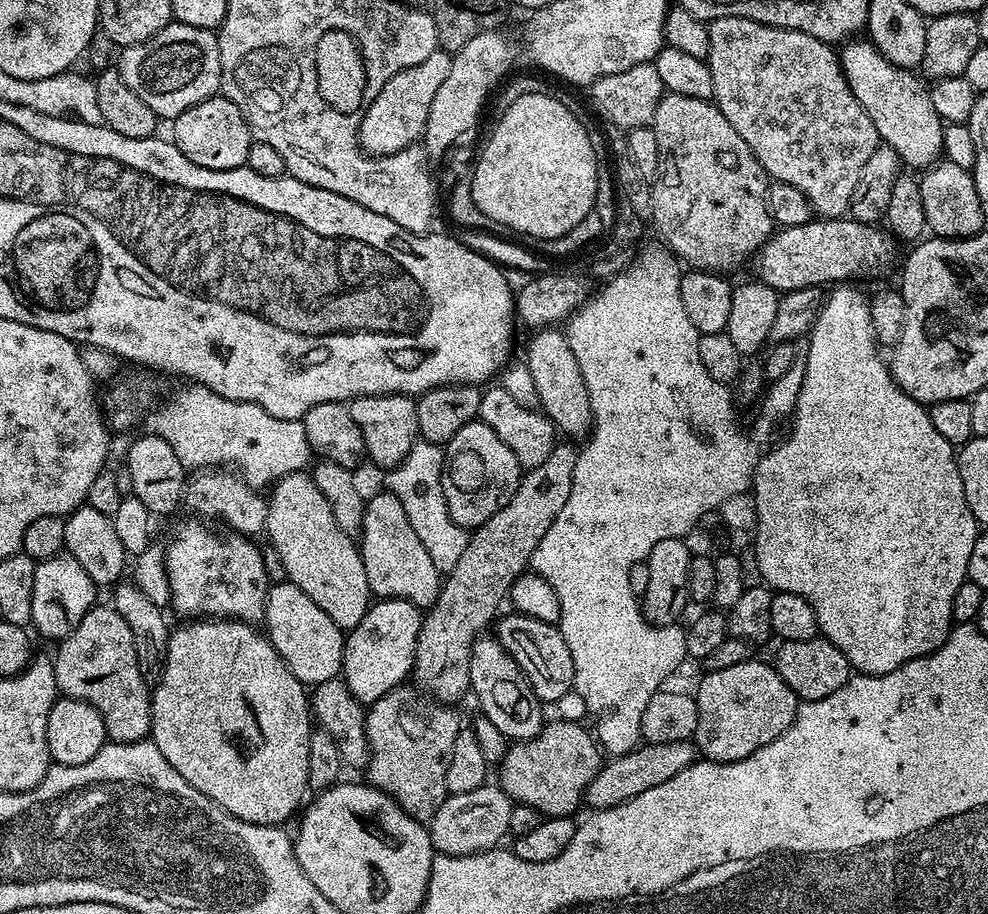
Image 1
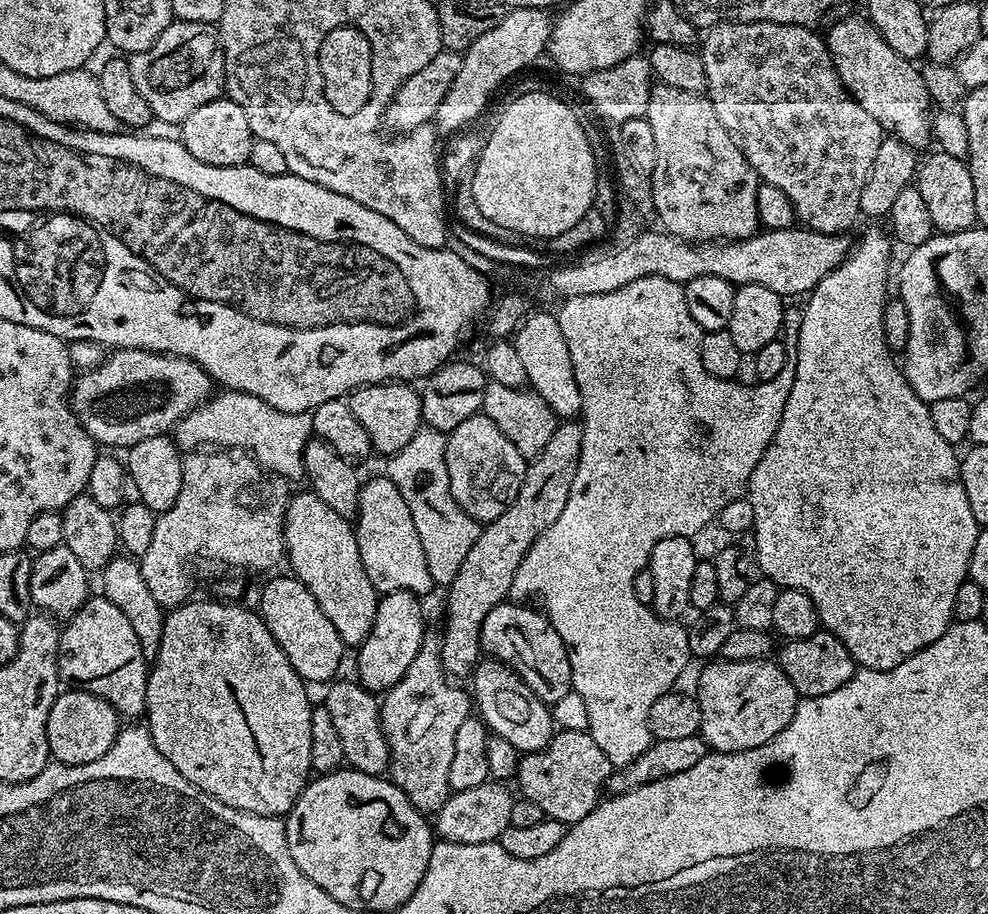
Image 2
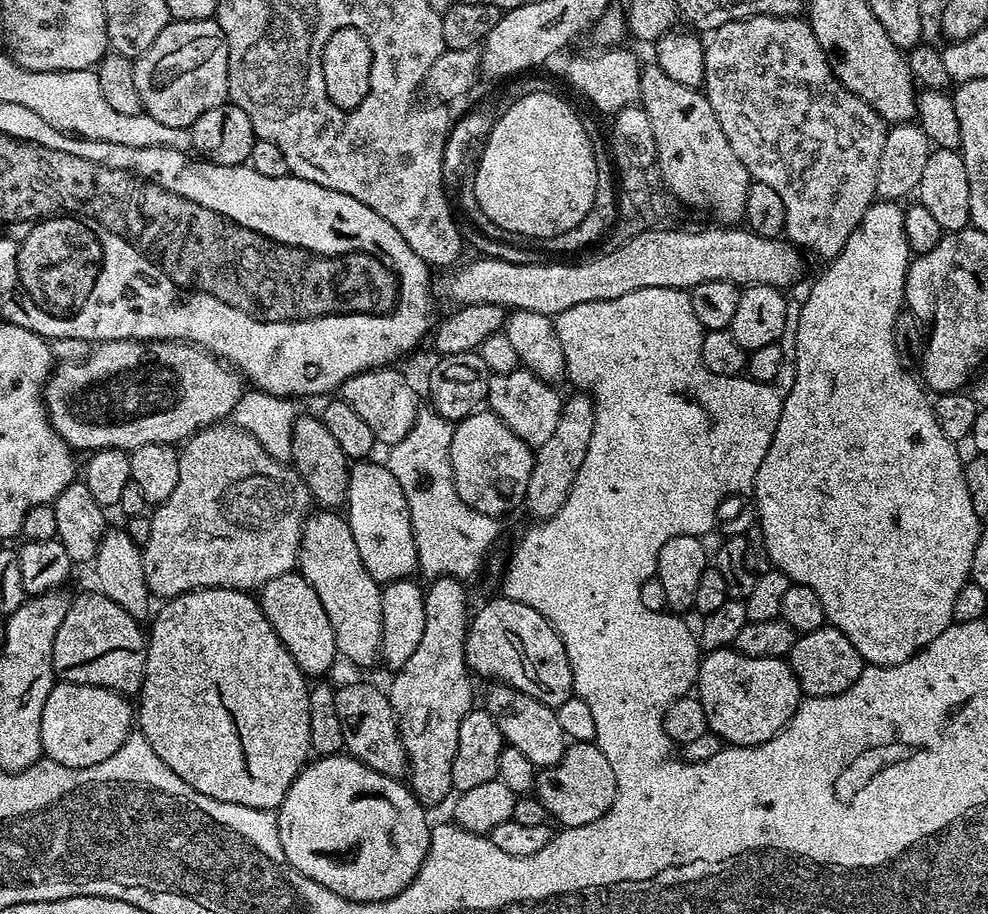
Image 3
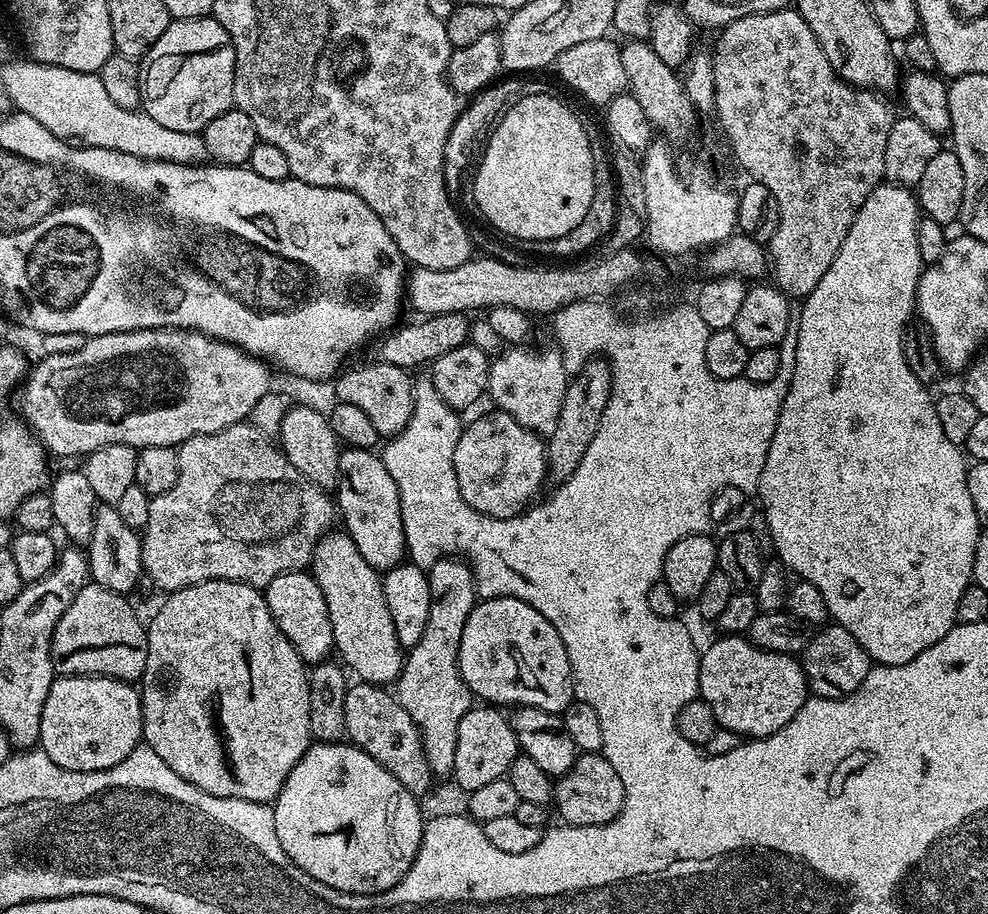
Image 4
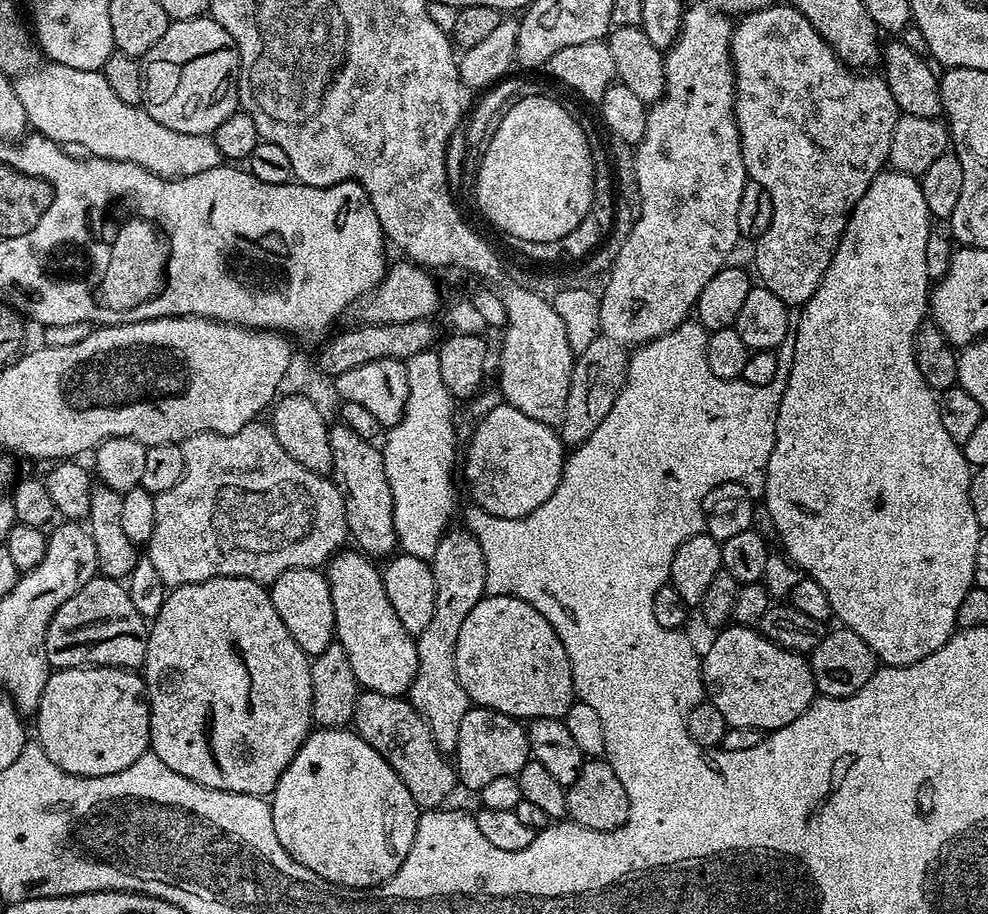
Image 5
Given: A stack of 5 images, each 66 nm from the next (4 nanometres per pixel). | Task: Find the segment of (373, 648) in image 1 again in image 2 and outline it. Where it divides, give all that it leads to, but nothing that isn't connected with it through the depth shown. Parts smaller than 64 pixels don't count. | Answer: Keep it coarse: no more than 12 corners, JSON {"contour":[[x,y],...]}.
{"contour":[[414,592],[377,599],[356,672],[383,694],[410,670],[424,641]]}

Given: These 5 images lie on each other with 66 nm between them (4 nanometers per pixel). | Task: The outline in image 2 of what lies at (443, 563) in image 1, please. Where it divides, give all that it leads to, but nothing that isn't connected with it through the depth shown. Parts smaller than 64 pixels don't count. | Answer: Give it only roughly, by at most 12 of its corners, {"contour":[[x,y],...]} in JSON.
{"contour":[[424,426],[386,460],[436,586],[481,521],[450,494],[445,433]]}

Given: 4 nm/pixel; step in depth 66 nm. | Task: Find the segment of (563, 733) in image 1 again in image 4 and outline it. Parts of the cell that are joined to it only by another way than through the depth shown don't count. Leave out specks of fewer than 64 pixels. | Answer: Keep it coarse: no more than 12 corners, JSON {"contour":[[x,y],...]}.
{"contour":[[600,752],[554,784],[565,825],[608,824],[624,787]]}

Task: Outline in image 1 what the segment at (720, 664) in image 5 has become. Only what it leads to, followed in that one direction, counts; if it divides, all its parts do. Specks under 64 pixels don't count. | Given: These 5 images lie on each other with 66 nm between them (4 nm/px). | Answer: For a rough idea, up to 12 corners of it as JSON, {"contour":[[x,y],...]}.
{"contour":[[759,658],[694,689],[703,759],[738,762],[794,722],[798,697]]}

